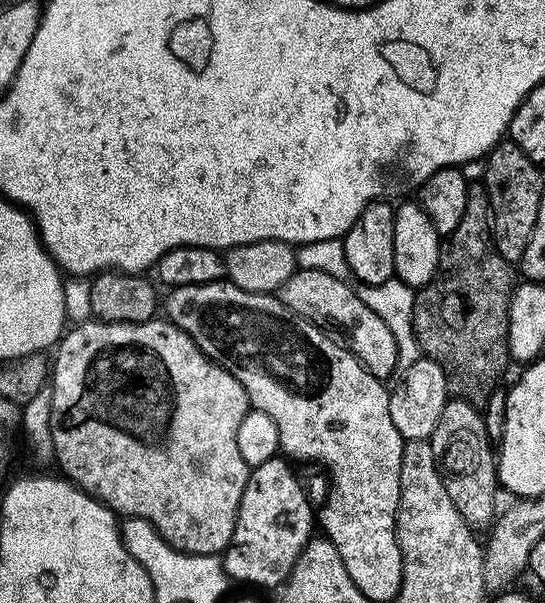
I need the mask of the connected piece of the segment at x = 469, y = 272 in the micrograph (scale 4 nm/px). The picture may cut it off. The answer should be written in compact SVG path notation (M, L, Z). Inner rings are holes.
M480 182L468 185L466 214L458 222L458 230L447 237L440 254L440 265L434 278L425 288L416 292L412 325L420 351L427 359L442 366L446 374L449 393L457 400L466 400L470 404L483 405L493 391L498 388L499 380L510 365L508 351L508 315L513 291L518 283L517 273L492 241L492 222L488 214L488 193Z

